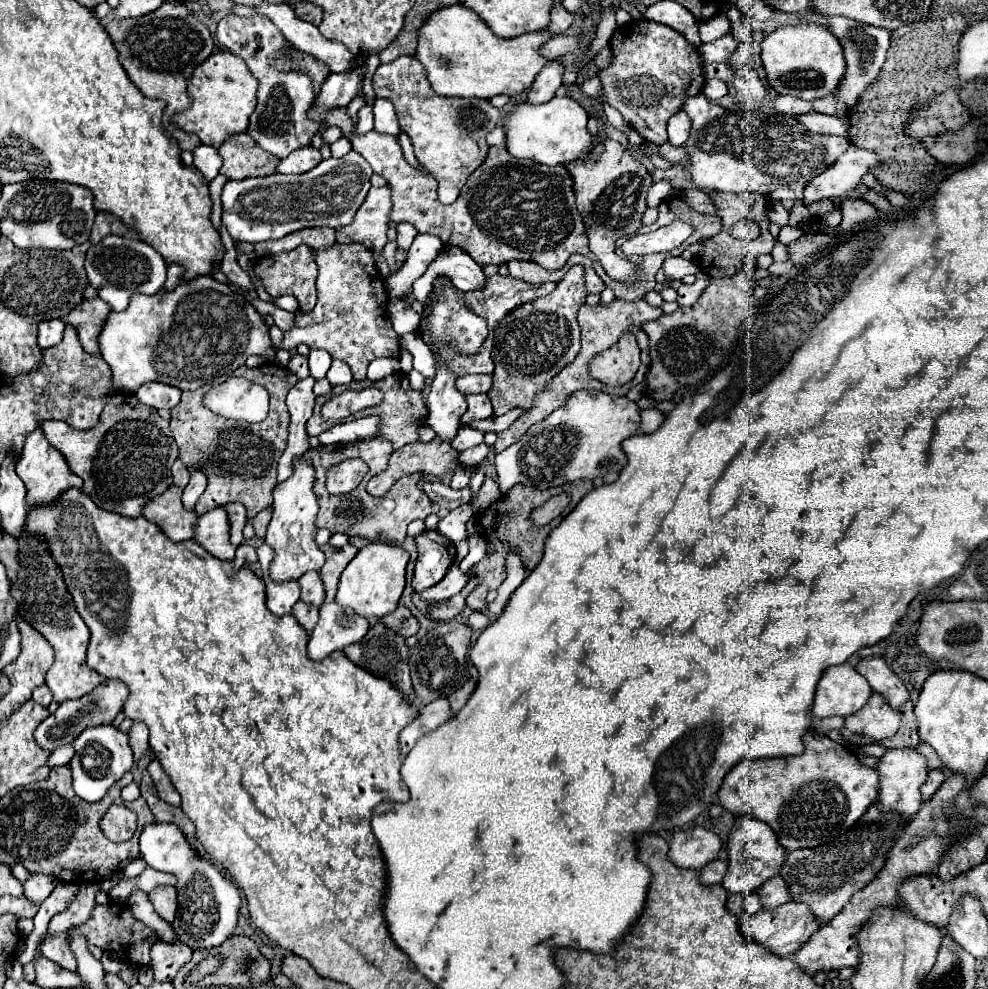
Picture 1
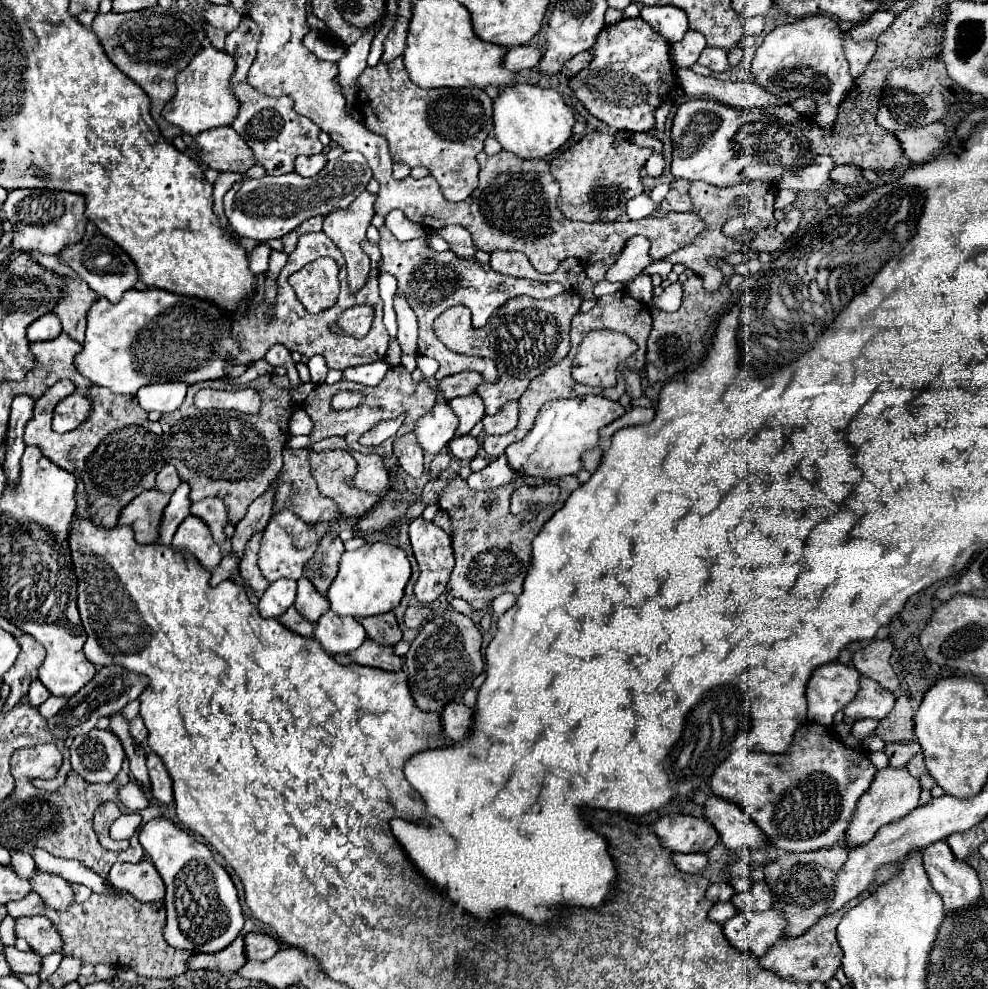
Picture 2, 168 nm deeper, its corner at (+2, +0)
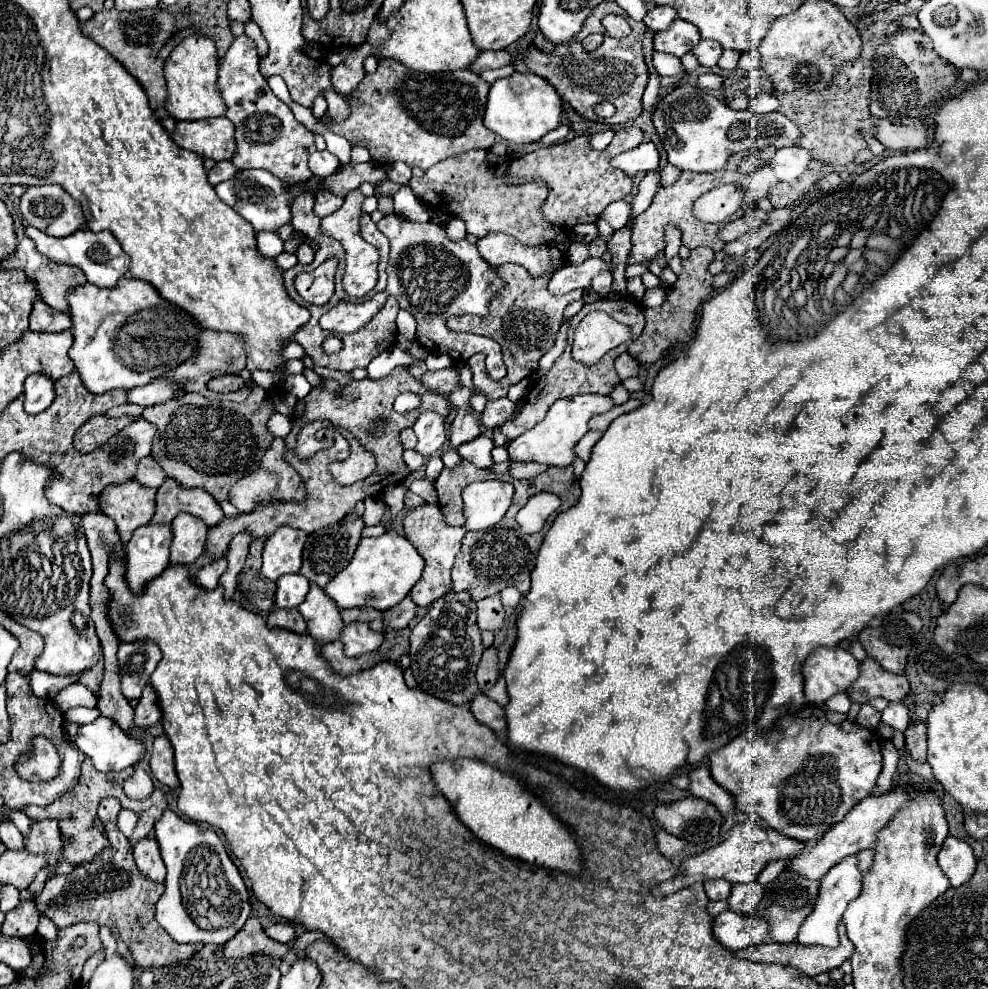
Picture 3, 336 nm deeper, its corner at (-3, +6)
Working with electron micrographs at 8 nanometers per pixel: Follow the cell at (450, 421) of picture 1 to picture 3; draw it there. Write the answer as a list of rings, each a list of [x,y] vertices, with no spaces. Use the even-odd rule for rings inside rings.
[[[431,411],[421,413],[421,417],[413,425],[413,431],[417,435],[415,451],[421,453],[423,457],[429,457],[429,455],[437,453],[441,449],[443,441],[447,439],[445,419],[437,413],[431,413]]]

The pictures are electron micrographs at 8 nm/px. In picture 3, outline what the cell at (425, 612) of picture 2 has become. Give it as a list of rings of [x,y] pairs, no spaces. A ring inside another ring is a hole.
[[[407,597],[405,601],[401,601],[399,605],[387,609],[383,613],[383,625],[385,625],[385,631],[399,631],[399,629],[405,629],[409,625],[409,621],[417,615],[417,609],[415,609],[415,603]]]

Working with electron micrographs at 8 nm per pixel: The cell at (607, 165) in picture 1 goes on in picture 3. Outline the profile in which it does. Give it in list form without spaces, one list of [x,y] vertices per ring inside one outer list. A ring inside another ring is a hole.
[[[625,127],[615,131],[613,141],[607,149],[595,151],[589,147],[589,137],[579,135],[571,141],[557,143],[551,147],[539,147],[533,153],[511,161],[505,181],[511,185],[521,185],[529,181],[545,181],[549,187],[549,197],[543,205],[543,217],[557,227],[573,227],[577,223],[595,223],[611,201],[621,201],[633,189],[633,179],[619,169],[611,169],[611,157],[635,149],[641,145],[643,133],[637,127]]]

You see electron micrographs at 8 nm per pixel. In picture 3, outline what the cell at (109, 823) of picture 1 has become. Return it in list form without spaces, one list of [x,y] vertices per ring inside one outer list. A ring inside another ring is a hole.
[[[107,797],[98,807],[98,817],[103,821],[109,839],[109,847],[99,853],[93,861],[85,861],[75,865],[69,875],[55,875],[45,883],[45,889],[37,895],[37,909],[45,913],[57,927],[75,925],[79,921],[95,921],[101,927],[111,919],[115,921],[121,939],[131,947],[135,961],[139,967],[163,967],[177,961],[185,961],[193,957],[203,945],[189,943],[181,945],[169,937],[167,931],[155,921],[155,901],[163,893],[163,883],[151,881],[141,875],[131,855],[133,847],[129,839],[117,827],[117,815],[121,811],[121,803],[115,797]]]

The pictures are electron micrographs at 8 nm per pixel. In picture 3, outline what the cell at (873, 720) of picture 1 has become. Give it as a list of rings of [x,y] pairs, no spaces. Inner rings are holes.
[[[865,657],[859,663],[859,679],[849,687],[849,697],[855,703],[867,703],[873,697],[885,697],[887,701],[899,701],[909,693],[909,681],[905,675],[893,675],[885,671],[873,657]]]

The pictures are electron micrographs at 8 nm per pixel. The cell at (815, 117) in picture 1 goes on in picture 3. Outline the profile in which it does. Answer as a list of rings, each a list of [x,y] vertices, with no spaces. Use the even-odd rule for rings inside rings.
[[[755,93],[749,97],[749,101],[751,101],[751,111],[755,113],[771,113],[779,105],[771,93],[759,93],[759,95]]]

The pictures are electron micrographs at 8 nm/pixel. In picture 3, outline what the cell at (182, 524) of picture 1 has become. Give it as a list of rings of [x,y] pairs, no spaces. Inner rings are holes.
[[[137,481],[107,485],[99,497],[99,509],[117,525],[121,541],[127,545],[133,531],[147,525],[155,513],[157,489],[147,489]]]

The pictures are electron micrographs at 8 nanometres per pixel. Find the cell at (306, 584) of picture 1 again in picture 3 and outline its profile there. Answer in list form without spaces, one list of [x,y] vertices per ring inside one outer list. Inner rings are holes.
[[[311,585],[309,597],[299,605],[299,611],[307,623],[307,633],[323,643],[337,641],[343,631],[343,621],[339,617],[339,607],[323,593],[321,587]]]

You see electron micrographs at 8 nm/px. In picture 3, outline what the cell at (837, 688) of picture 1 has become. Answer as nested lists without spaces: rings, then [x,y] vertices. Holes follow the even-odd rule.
[[[819,647],[803,661],[803,691],[813,705],[821,705],[835,693],[847,691],[857,677],[859,661],[841,647]]]

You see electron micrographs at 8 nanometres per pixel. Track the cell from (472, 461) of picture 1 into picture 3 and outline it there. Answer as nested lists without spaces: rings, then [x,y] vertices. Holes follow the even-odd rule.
[[[405,449],[405,451],[403,451],[403,461],[405,461],[407,469],[411,469],[411,473],[415,473],[419,467],[425,465],[427,459],[419,457],[419,453],[415,453],[415,451],[411,451],[411,449]]]

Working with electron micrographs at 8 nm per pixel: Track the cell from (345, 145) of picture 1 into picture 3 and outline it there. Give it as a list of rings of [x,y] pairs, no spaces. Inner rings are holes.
[[[332,90],[324,92],[324,97],[328,105],[328,115],[333,121],[343,121],[349,116],[349,104],[342,95],[335,93],[335,91]]]

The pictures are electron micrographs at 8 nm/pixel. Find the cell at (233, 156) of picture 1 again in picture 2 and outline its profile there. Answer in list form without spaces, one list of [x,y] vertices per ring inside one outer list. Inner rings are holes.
[[[218,127],[204,131],[194,141],[202,151],[204,163],[216,169],[218,173],[244,175],[250,167],[256,165],[254,151],[232,127]]]

